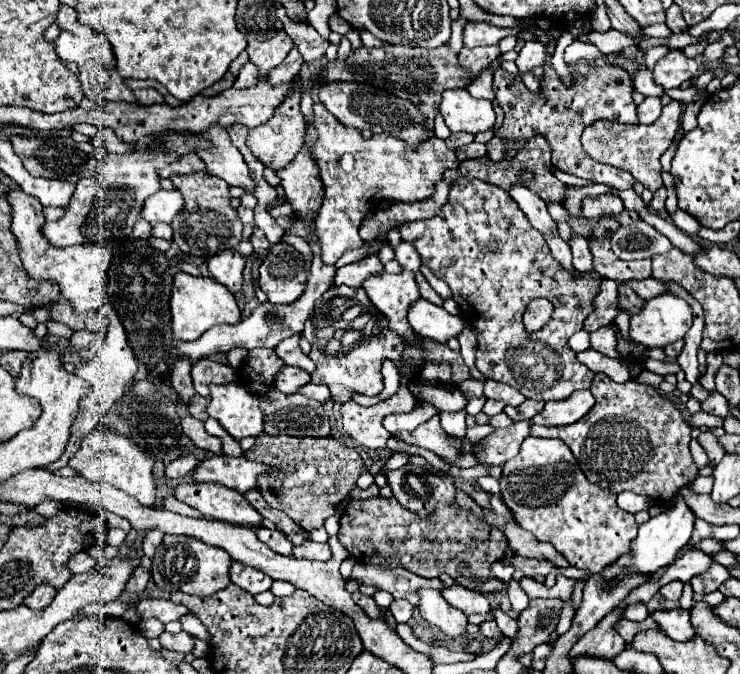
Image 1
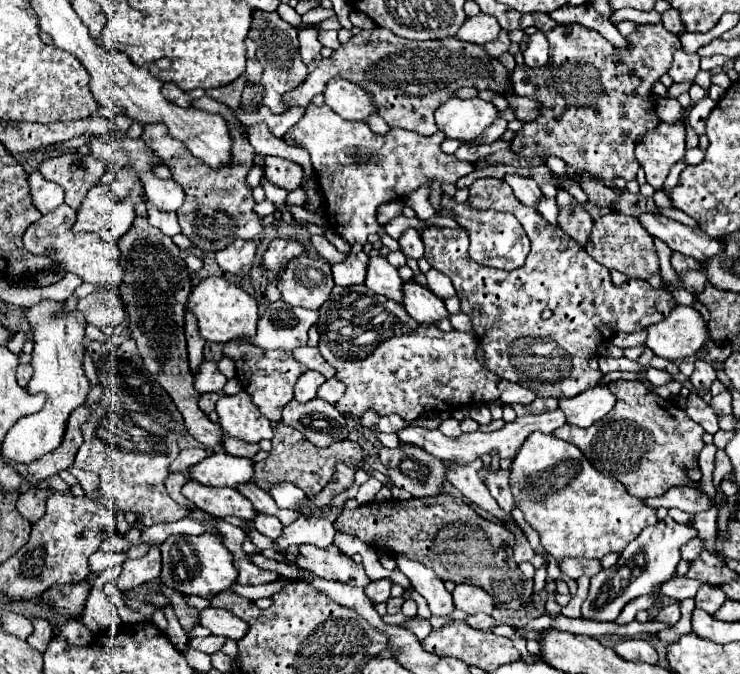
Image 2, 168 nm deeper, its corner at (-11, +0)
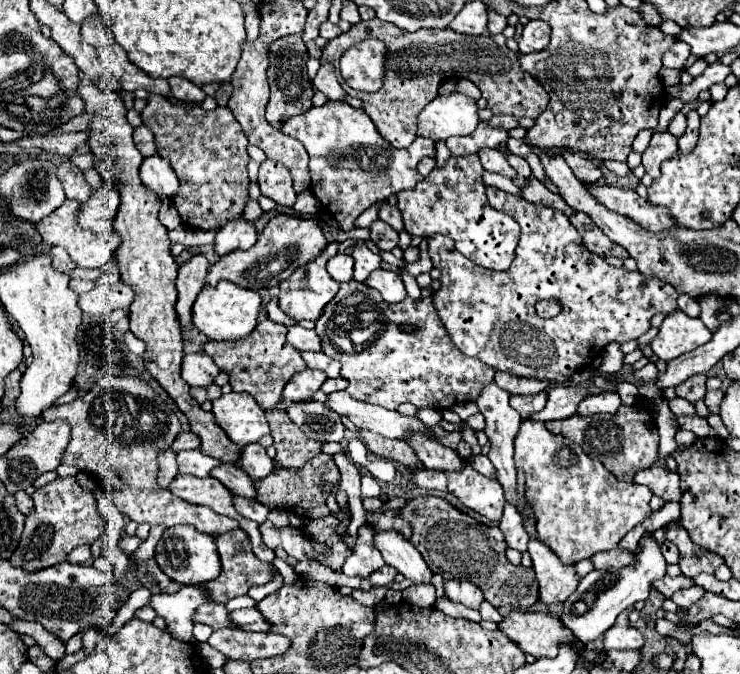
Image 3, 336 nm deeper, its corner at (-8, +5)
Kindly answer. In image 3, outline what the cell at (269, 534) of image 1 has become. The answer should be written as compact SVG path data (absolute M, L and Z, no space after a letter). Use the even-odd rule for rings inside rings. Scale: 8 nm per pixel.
M235 496L235 510L243 518L255 520L257 524L263 524L267 520L267 514L269 514L269 508L265 508L261 502L249 500L249 498L241 498L241 496Z

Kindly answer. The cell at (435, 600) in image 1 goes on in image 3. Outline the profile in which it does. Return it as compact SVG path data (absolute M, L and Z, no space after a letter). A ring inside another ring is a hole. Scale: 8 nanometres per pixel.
M375 532L375 548L383 554L385 562L397 568L397 572L401 572L407 580L415 584L431 584L433 572L429 572L429 566L425 564L417 548L401 534Z

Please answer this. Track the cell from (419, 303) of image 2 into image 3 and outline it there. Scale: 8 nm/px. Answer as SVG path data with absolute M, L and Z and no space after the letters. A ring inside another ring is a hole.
M375 270L373 276L369 276L365 284L379 290L383 294L383 298L391 304L397 304L397 302L407 298L407 290L405 290L405 284L403 284L399 272Z

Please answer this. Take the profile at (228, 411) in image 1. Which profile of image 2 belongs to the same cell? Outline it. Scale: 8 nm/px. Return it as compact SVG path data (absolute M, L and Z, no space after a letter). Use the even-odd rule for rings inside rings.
M248 393L224 395L216 403L220 425L228 437L242 439L246 443L260 443L272 437L270 421L256 409Z

